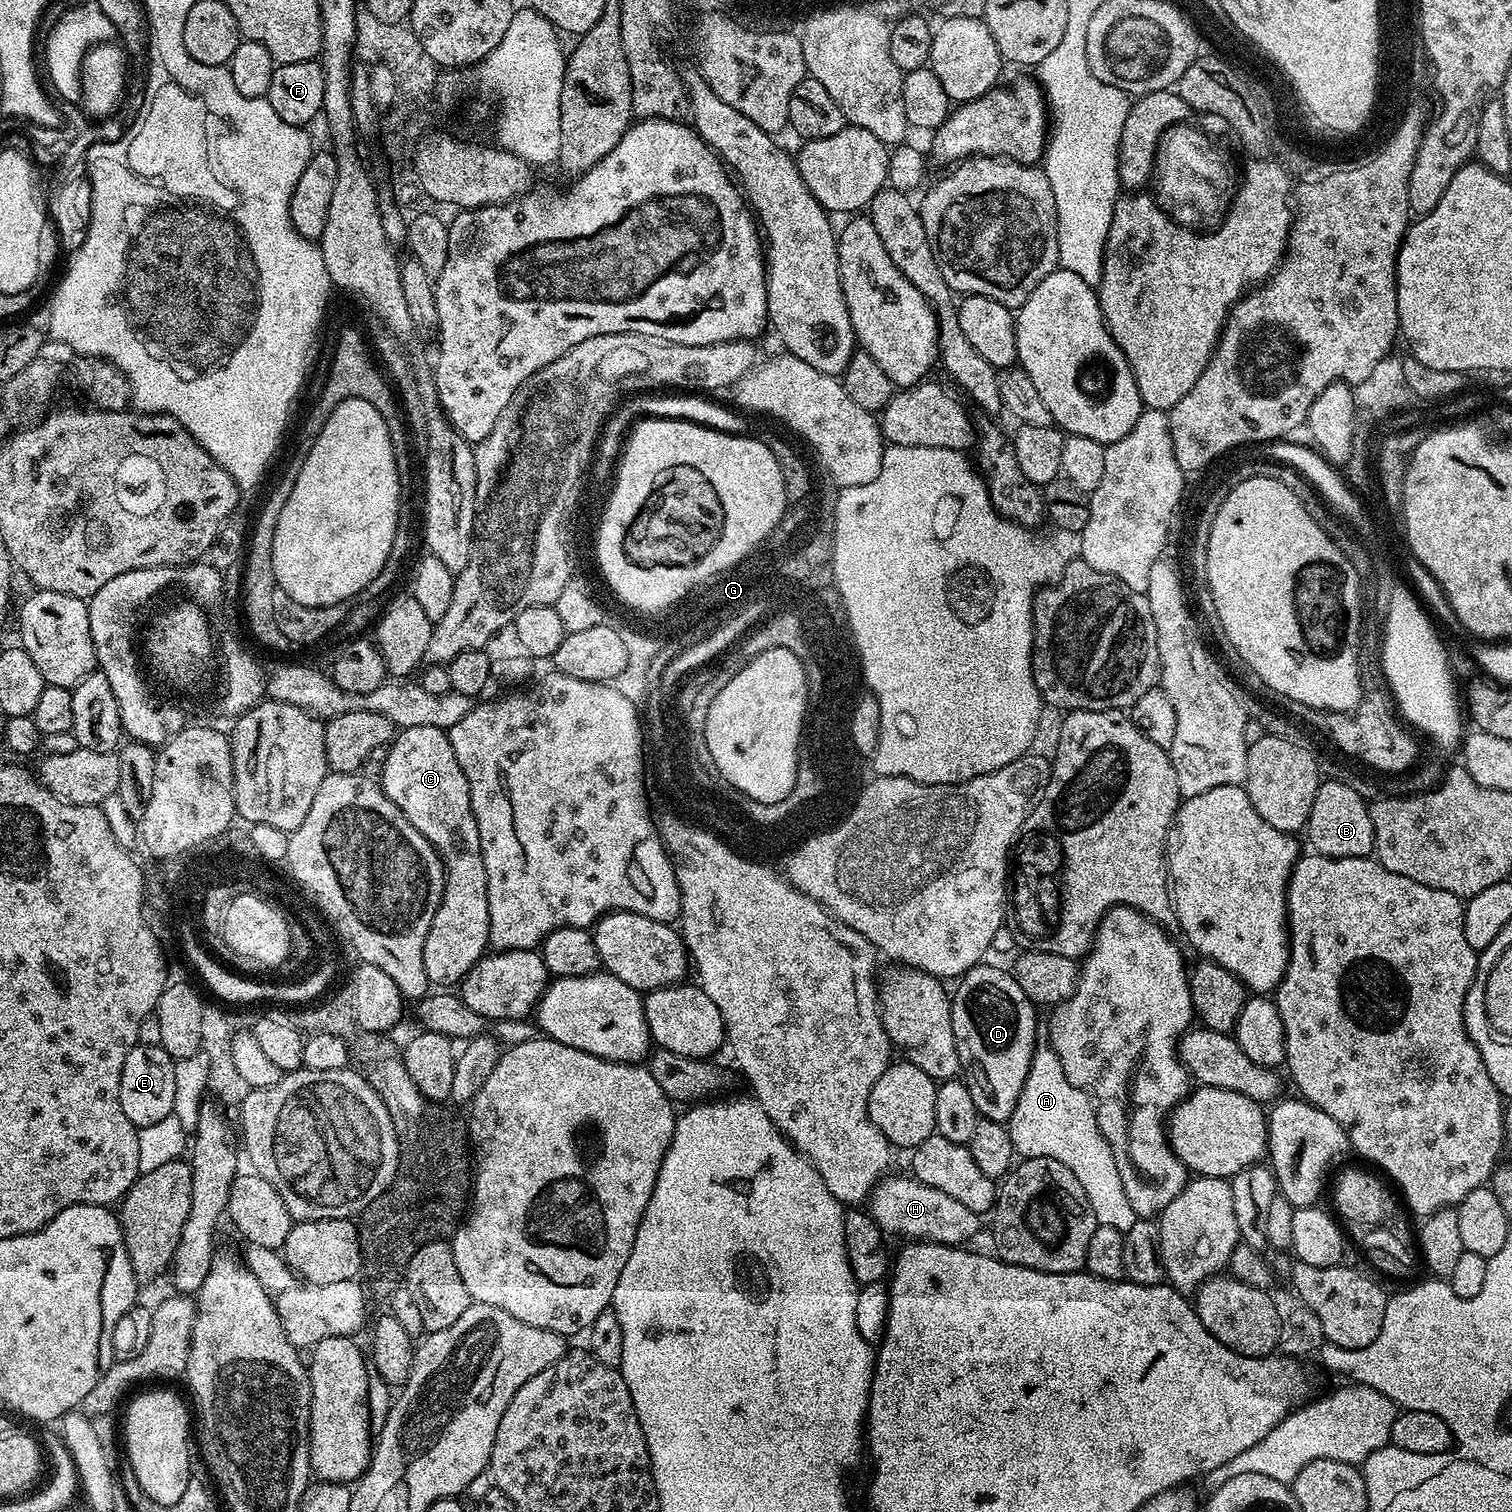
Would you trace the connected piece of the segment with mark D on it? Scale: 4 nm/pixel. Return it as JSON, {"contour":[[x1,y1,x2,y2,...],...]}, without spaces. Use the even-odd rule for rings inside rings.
{"contour":[[978,963,959,977,957,984,960,985,950,996,952,1025,962,1076,974,1098,974,1106,983,1119,1004,1124,1018,1106,1026,1074,1030,1074,1032,1056,1038,1047,1038,1008,1026,998,1011,971,1003,972,988,963]]}

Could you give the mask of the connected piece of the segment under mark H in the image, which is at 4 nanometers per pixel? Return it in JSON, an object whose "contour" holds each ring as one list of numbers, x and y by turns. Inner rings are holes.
{"contour":[[911,1175,891,1176,881,1180,872,1189,870,1197,870,1215,885,1233,908,1236,904,1238,912,1242,953,1246,967,1245,967,1240,979,1234,981,1213,970,1210,970,1206,950,1198,950,1194,942,1194,942,1190,934,1190,934,1186,926,1186]]}

